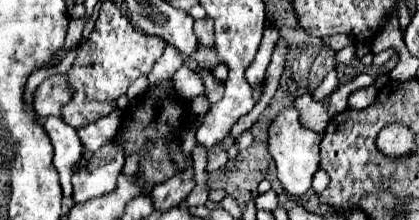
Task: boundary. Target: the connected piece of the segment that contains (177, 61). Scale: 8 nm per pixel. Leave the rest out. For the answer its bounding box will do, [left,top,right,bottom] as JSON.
[147,46,183,86]

